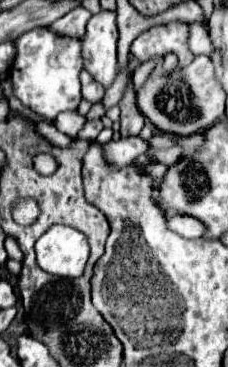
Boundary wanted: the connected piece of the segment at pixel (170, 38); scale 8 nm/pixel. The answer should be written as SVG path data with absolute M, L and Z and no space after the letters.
M170 21L166 25L156 25L150 27L150 31L140 33L132 47L130 53L146 63L154 57L164 57L168 53L174 53L178 57L178 65L188 65L194 55L188 49L188 37L190 37L190 25L184 21Z

